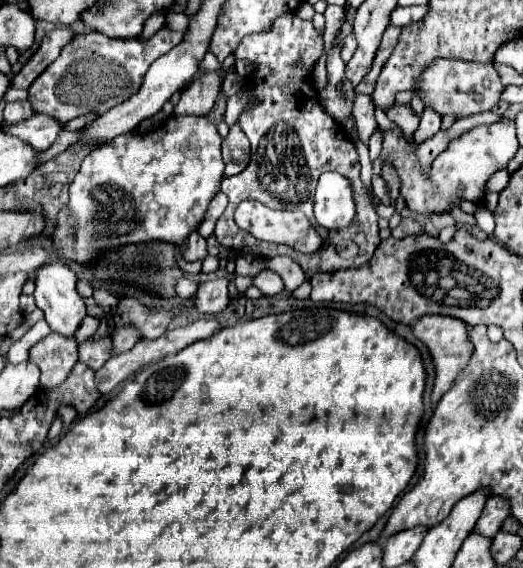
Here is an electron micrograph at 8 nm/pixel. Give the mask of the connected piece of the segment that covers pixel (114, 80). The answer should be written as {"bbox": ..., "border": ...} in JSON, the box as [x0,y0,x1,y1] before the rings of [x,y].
{"bbox":[28,28,184,122],"border":[[[160,28],[152,38],[110,38],[102,32],[82,32],[66,44],[54,64],[50,64],[28,88],[28,100],[36,114],[46,114],[58,122],[68,122],[88,112],[104,114],[138,92],[150,64],[184,40],[184,32]]]}

